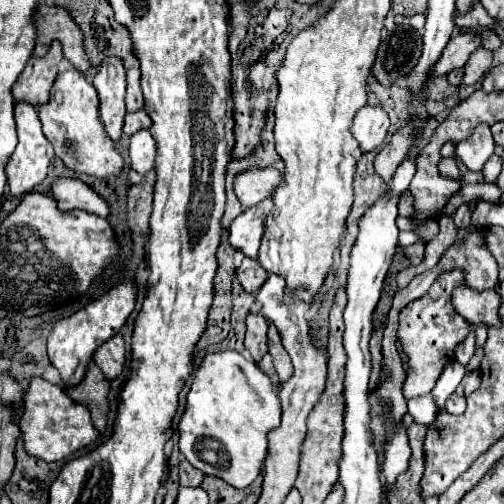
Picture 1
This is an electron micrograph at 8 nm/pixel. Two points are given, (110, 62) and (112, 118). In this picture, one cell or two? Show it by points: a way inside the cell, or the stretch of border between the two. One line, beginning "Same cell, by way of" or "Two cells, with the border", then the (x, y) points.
Same cell, by way of (110, 86)

